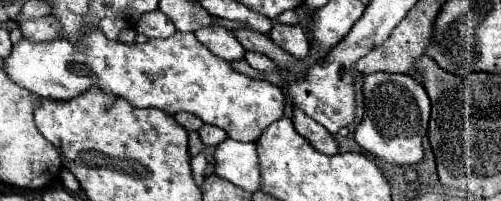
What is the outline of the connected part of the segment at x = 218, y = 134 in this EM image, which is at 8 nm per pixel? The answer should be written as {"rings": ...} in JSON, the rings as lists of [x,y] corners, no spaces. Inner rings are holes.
{"rings":[[[203,125],[203,127],[199,129],[199,135],[201,135],[201,141],[203,141],[205,145],[213,145],[213,147],[227,139],[227,133],[225,133],[221,127],[215,127],[215,125]]]}

